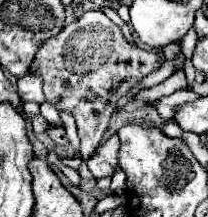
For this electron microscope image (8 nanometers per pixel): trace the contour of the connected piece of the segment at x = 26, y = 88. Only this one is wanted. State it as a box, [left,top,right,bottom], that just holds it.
[17,74,45,104]

